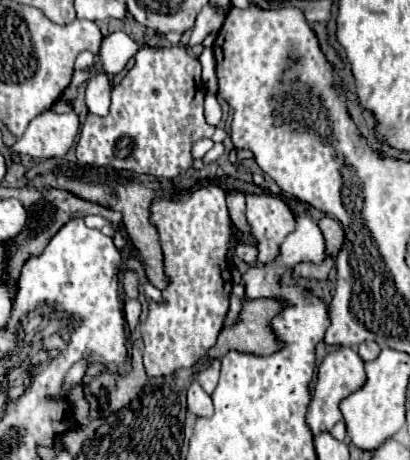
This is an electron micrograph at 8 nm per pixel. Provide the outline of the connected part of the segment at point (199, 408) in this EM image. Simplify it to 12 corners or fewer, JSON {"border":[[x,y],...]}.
{"border":[[194,380],[188,388],[188,410],[212,416],[212,398]]}

